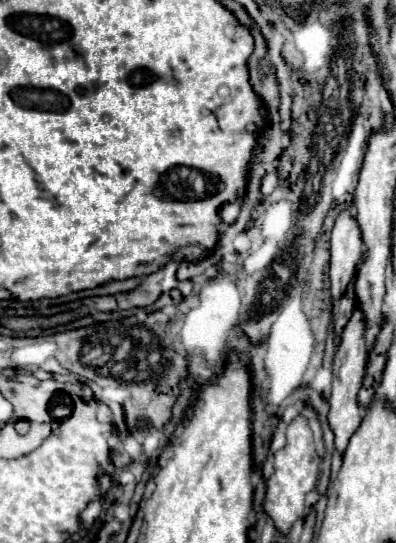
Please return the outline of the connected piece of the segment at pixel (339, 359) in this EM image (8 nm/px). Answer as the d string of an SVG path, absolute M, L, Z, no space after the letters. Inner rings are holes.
M354 310L350 322L346 324L344 332L342 332L342 344L336 350L336 358L334 358L334 380L332 380L332 396L330 396L330 412L328 412L328 422L330 428L336 436L336 450L344 452L346 444L350 440L350 436L358 430L362 416L358 410L358 390L362 388L362 378L366 372L366 340L364 340L364 324L360 324L360 312Z

